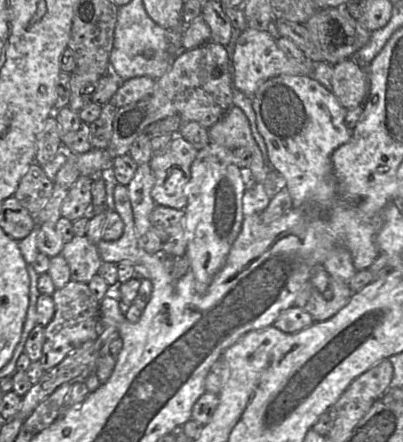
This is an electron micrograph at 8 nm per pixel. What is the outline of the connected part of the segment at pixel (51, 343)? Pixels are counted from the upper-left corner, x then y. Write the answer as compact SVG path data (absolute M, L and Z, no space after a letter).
M70 280L62 288L56 289L52 298L55 305L54 316L44 327L42 356L38 360L45 371L56 366L86 341L96 340L100 328L100 301L94 297L87 283Z

